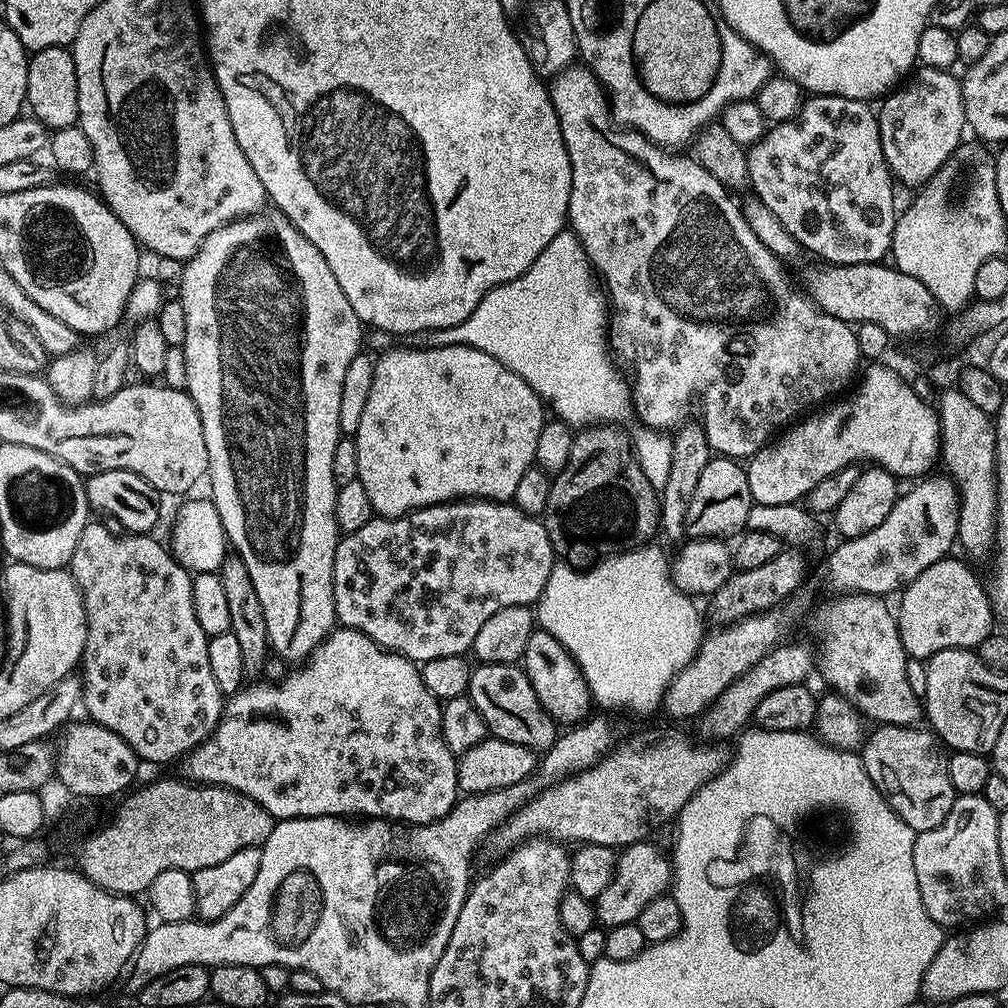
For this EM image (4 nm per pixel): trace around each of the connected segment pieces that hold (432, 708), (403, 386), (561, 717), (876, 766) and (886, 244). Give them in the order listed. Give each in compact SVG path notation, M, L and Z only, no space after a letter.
M337 626L329 632L328 636L309 655L288 677L285 678L281 684L256 684L260 682L252 682L247 686L235 692L233 696L227 697L224 705L223 712L220 713L220 720L216 724L216 728L213 730L207 738L198 745L197 748L193 748L191 752L187 753L183 757L182 763L184 763L184 772L189 781L196 786L215 786L217 788L233 788L235 792L241 792L246 794L250 798L254 798L254 802L258 802L262 805L266 811L273 816L276 820L293 820L294 818L302 818L303 816L335 816L337 818L379 818L389 822L403 822L404 824L418 824L421 826L435 825L436 821L441 820L444 816L447 816L452 810L453 804L458 799L458 789L456 786L456 761L457 757L446 746L444 741L444 735L442 734L442 704L441 701L436 699L436 696L428 687L426 682L422 682L422 674L418 667L417 661L407 660L402 654L397 652L391 652L389 648L383 648L378 642L371 640L366 634L362 634L358 630L353 628L346 628L343 626Z
M447 344L441 348L408 348L389 347L381 351L374 360L374 382L370 385L370 395L366 397L366 407L362 409L362 422L358 422L358 430L354 437L358 450L357 480L362 482L362 490L366 490L366 498L370 498L373 513L380 518L395 518L416 512L420 508L428 508L432 504L460 502L465 498L475 498L480 502L508 502L512 500L514 490L518 490L518 481L522 474L536 463L538 450L538 434L542 434L546 423L546 405L534 390L514 370L502 366L498 358L486 354L468 344Z
M533 630L530 642L522 657L524 673L528 675L530 686L538 696L538 702L547 710L560 726L580 726L589 719L588 711L594 708L592 692L576 659L560 643L543 630Z
M882 724L867 733L862 744L866 774L878 786L886 802L916 833L934 830L950 814L957 793L950 782L949 753L939 736L927 727Z
M809 95L801 103L799 112L792 119L784 120L780 124L771 125L764 135L747 149L747 183L749 185L752 184L751 191L763 204L770 206L770 210L774 210L778 222L782 222L782 226L786 226L786 230L800 244L801 249L807 250L809 248L814 255L821 256L824 259L821 261L828 264L874 264L883 261L892 251L892 235L894 234L896 219L898 217L896 192L892 189L894 177L888 170L888 163L882 150L880 121L877 113L873 109L871 112L868 108L871 107L863 100L851 100L850 98L842 98L841 96Z

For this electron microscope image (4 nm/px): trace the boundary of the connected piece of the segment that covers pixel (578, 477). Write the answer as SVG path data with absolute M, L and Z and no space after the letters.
M588 430L572 441L566 466L555 473L548 490L548 501L542 513L542 523L552 543L552 551L563 563L577 570L587 570L600 563L651 545L661 531L658 488L648 481L642 465L632 453L632 444L616 430Z

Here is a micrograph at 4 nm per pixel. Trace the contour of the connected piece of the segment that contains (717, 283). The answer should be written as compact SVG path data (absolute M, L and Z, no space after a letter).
M573 62L563 68L558 75L551 77L550 91L552 105L558 114L562 136L570 154L572 189L568 207L568 224L571 231L580 237L580 244L587 250L588 259L592 261L593 267L604 274L608 282L606 290L610 295L615 315L616 312L620 315L620 324L624 327L625 334L632 339L633 346L636 347L634 408L637 415L640 414L646 423L660 427L660 430L675 429L681 423L680 411L683 410L688 395L691 392L701 392L704 395L702 423L713 453L729 458L750 458L759 448L769 443L773 433L783 429L785 425L795 421L801 413L808 410L803 408L808 408L819 400L827 401L832 398L827 396L842 391L847 386L848 379L852 375L853 377L857 375L856 363L861 363L862 360L860 347L856 341L855 327L844 320L827 316L825 312L817 310L805 295L799 296L796 292L788 292L788 284L784 281L784 274L780 270L781 261L770 249L762 246L762 242L758 242L758 237L754 235L754 230L746 226L746 218L740 212L739 203L735 199L732 201L732 196L728 193L731 191L726 185L718 178L714 178L714 174L705 170L691 155L675 156L672 153L675 151L648 139L644 133L628 126L618 126L613 109L610 107L608 92L601 84L599 77L583 63Z

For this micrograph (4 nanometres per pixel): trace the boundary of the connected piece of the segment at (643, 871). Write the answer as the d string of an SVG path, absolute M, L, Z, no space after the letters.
M651 843L629 844L617 855L615 871L608 885L594 901L594 916L605 929L635 924L646 902L665 895L672 883L673 865L654 856Z

